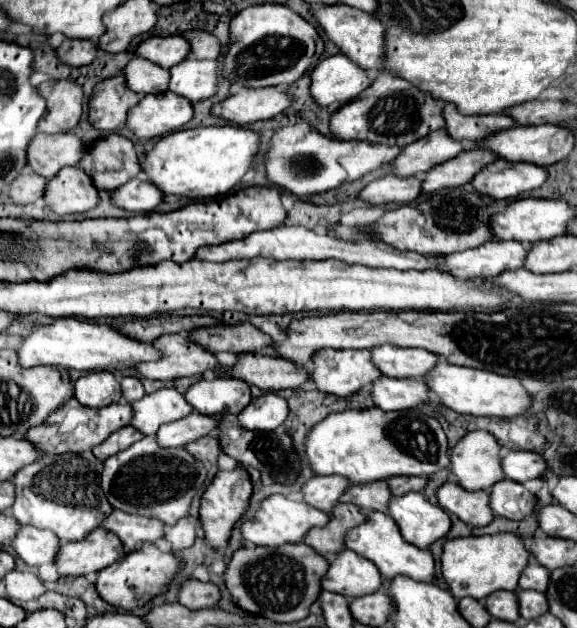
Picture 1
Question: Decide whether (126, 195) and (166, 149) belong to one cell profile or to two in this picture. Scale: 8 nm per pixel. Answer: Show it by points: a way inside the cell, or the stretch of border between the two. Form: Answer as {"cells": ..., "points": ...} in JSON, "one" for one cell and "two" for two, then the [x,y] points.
{"cells":"two","points":[[142,170],[147,173],[150,181],[154,182],[164,193],[166,193],[166,195]]}

